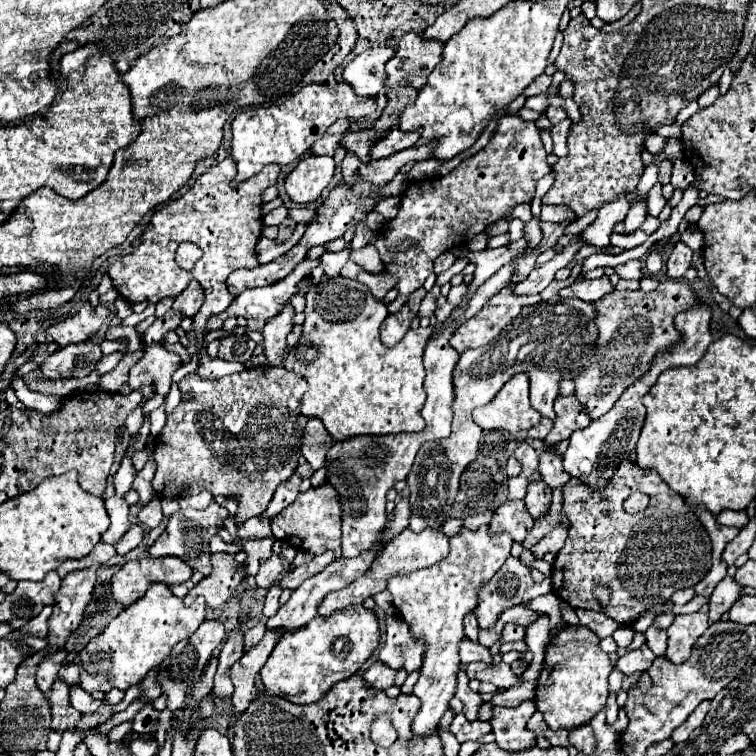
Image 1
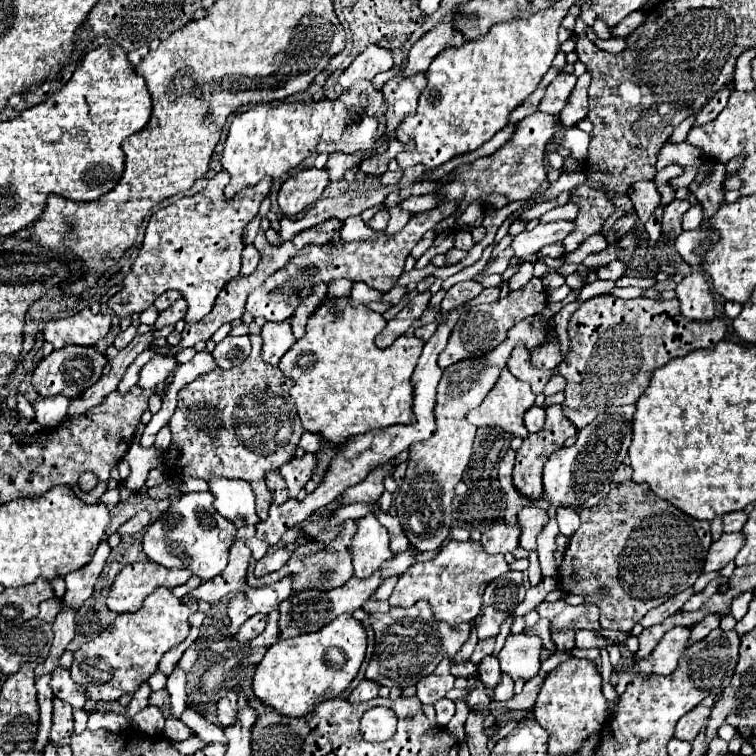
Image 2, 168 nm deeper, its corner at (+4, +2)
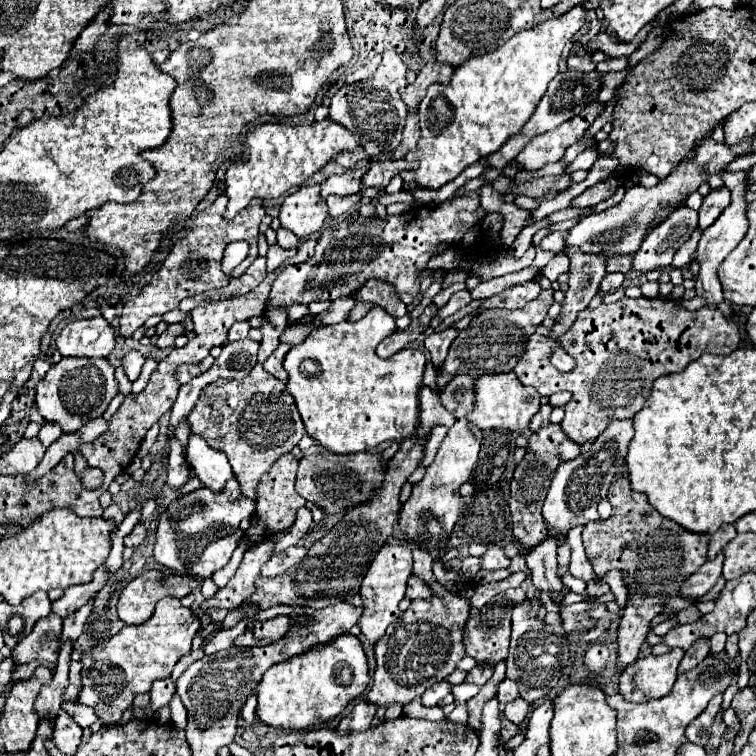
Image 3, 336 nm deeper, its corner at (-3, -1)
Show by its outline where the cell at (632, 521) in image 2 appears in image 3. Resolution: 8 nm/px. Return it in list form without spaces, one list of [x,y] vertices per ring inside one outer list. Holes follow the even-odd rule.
[[[625,476],[611,484],[609,502],[613,506],[613,516],[587,524],[583,528],[583,546],[597,576],[607,574],[611,568],[619,568],[627,580],[629,604],[621,618],[619,654],[615,662],[617,672],[623,672],[637,660],[641,644],[649,632],[649,624],[663,610],[663,602],[673,598],[679,584],[707,562],[709,536],[681,530],[673,520],[669,522],[659,516],[659,512],[655,512],[651,504],[639,496],[639,492],[631,492]]]

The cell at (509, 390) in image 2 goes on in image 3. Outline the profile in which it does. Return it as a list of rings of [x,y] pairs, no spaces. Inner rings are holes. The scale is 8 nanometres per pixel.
[[[515,372],[507,374],[483,374],[475,380],[475,402],[473,412],[467,414],[467,420],[471,420],[481,430],[487,428],[505,428],[505,430],[525,430],[529,428],[529,420],[539,410],[539,392],[531,386],[523,386]]]

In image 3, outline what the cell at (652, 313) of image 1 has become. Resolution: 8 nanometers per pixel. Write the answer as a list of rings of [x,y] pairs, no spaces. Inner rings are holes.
[[[621,298],[613,304],[579,312],[571,330],[559,340],[533,334],[515,366],[515,374],[523,386],[533,386],[541,396],[551,396],[561,390],[573,394],[561,428],[581,446],[603,434],[613,420],[633,418],[643,408],[659,376],[683,372],[689,362],[707,352],[731,354],[739,348],[739,340],[737,324],[727,322],[719,308],[705,306],[691,312],[665,298]],[[557,344],[577,360],[577,368],[569,374],[559,372],[551,364],[551,352],[555,352]]]

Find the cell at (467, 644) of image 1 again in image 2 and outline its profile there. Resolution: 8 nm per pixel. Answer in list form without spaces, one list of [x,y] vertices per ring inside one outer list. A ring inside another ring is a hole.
[[[488,655],[478,663],[478,675],[484,681],[484,685],[488,685],[488,687],[494,687],[500,681],[500,673],[502,671],[500,671],[498,659],[494,655]]]

